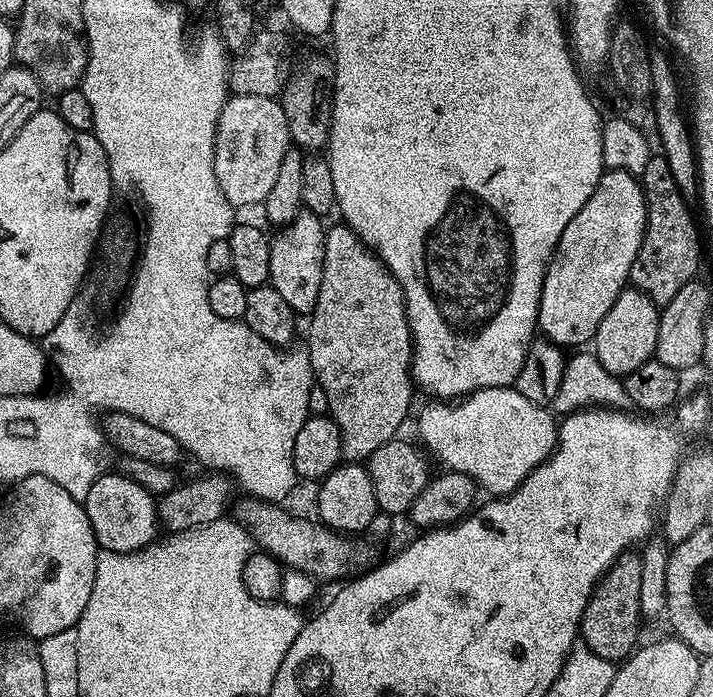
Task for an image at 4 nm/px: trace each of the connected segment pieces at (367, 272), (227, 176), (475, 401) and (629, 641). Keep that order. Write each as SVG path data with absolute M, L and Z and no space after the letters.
M343 222L329 227L324 234L324 265L322 266L322 290L318 290L318 302L310 313L312 321L308 324L308 344L306 351L310 358L310 366L315 383L322 390L326 390L326 402L328 403L328 415L338 426L342 438L342 457L348 462L367 461L368 455L378 446L386 446L386 442L397 439L401 435L400 427L412 408L412 392L414 393L414 381L412 379L412 331L408 325L408 308L404 305L404 291L400 283L390 274L390 270L380 261L379 256L363 244L353 234L351 228Z
M229 95L216 127L214 174L233 209L240 210L247 204L263 205L278 178L278 166L282 166L282 158L286 158L289 150L288 123L279 99Z
M514 386L469 392L459 402L428 403L432 404L426 405L420 412L420 436L425 444L436 452L445 469L466 474L483 491L492 492L488 494L493 497L499 498L513 492L556 448L558 424L553 413L547 407L530 402L530 398L522 398Z
M629 550L616 559L608 573L596 584L590 602L580 623L583 647L589 648L598 658L623 662L637 647L636 635L640 632L640 587L642 587L642 556Z

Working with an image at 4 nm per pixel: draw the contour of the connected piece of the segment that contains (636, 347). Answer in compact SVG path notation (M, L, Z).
M625 287L618 294L614 306L606 310L606 318L602 318L596 331L594 353L598 361L614 376L629 376L631 372L638 370L638 366L655 357L659 321L660 308L657 304L637 288Z

